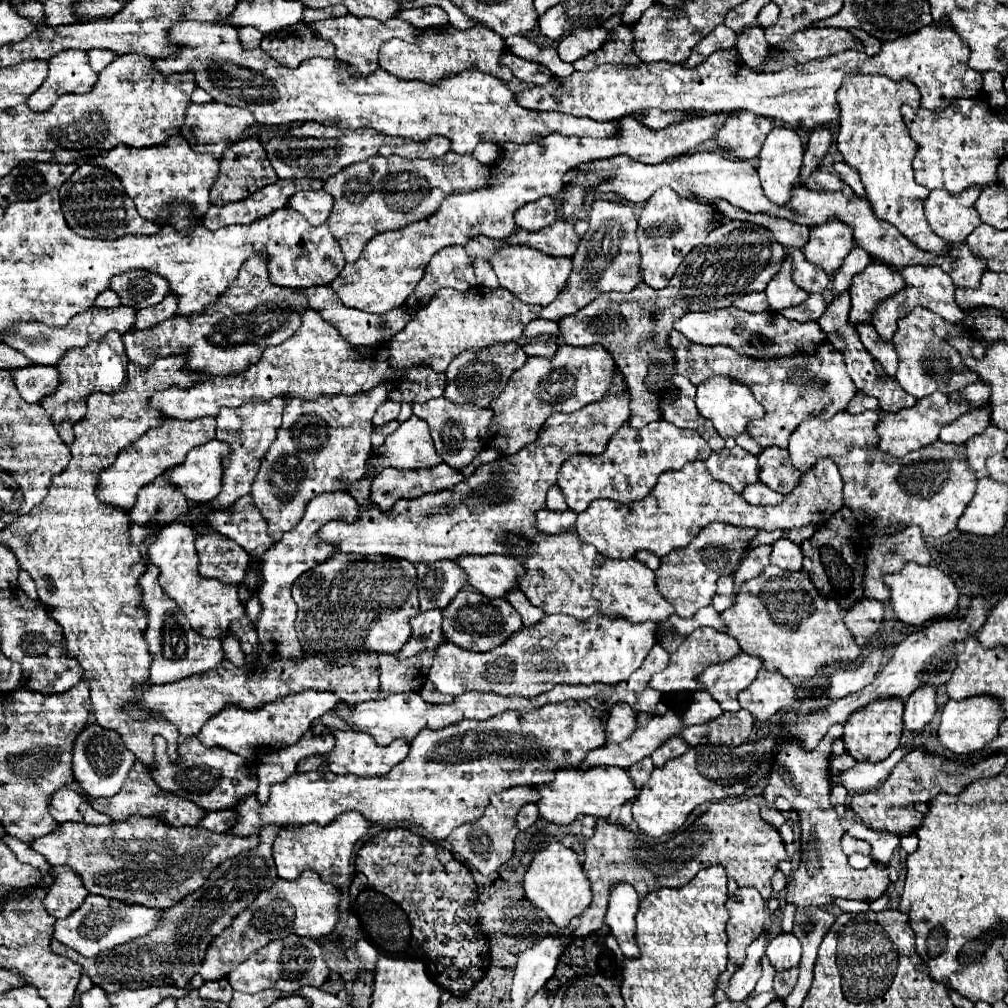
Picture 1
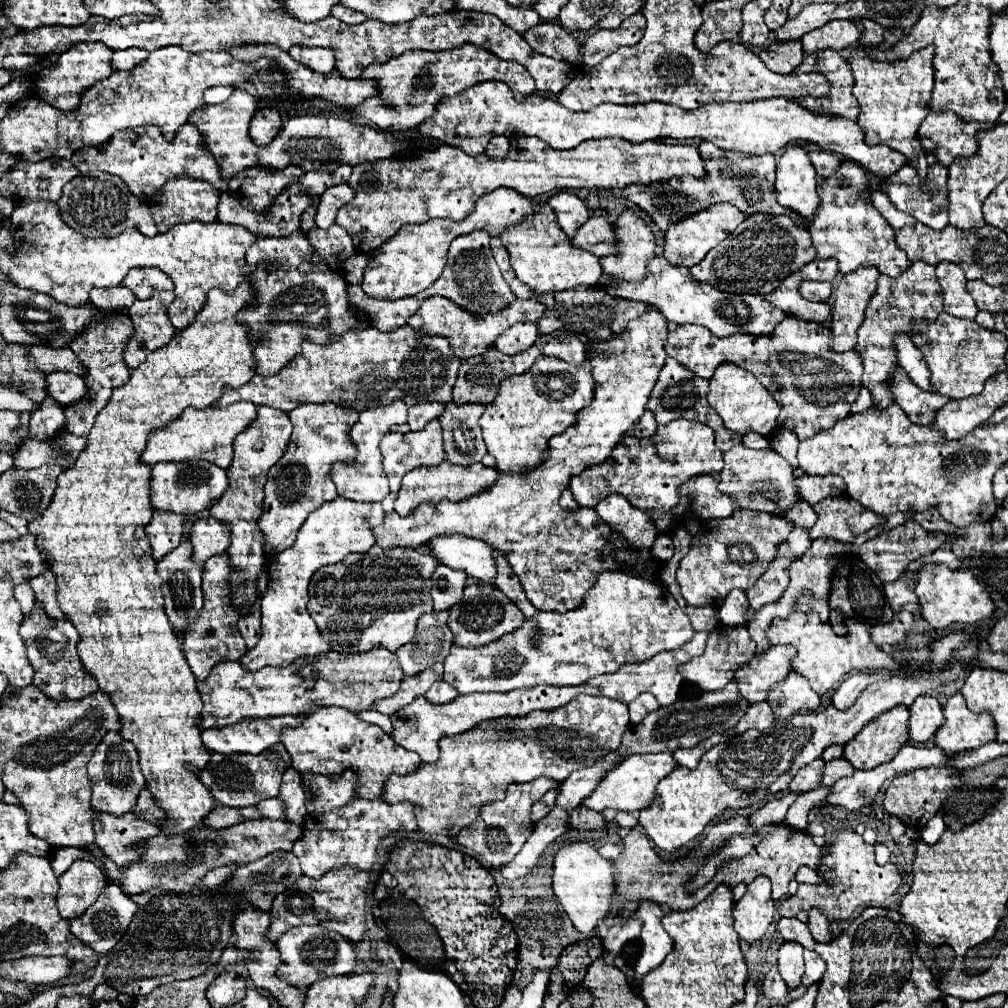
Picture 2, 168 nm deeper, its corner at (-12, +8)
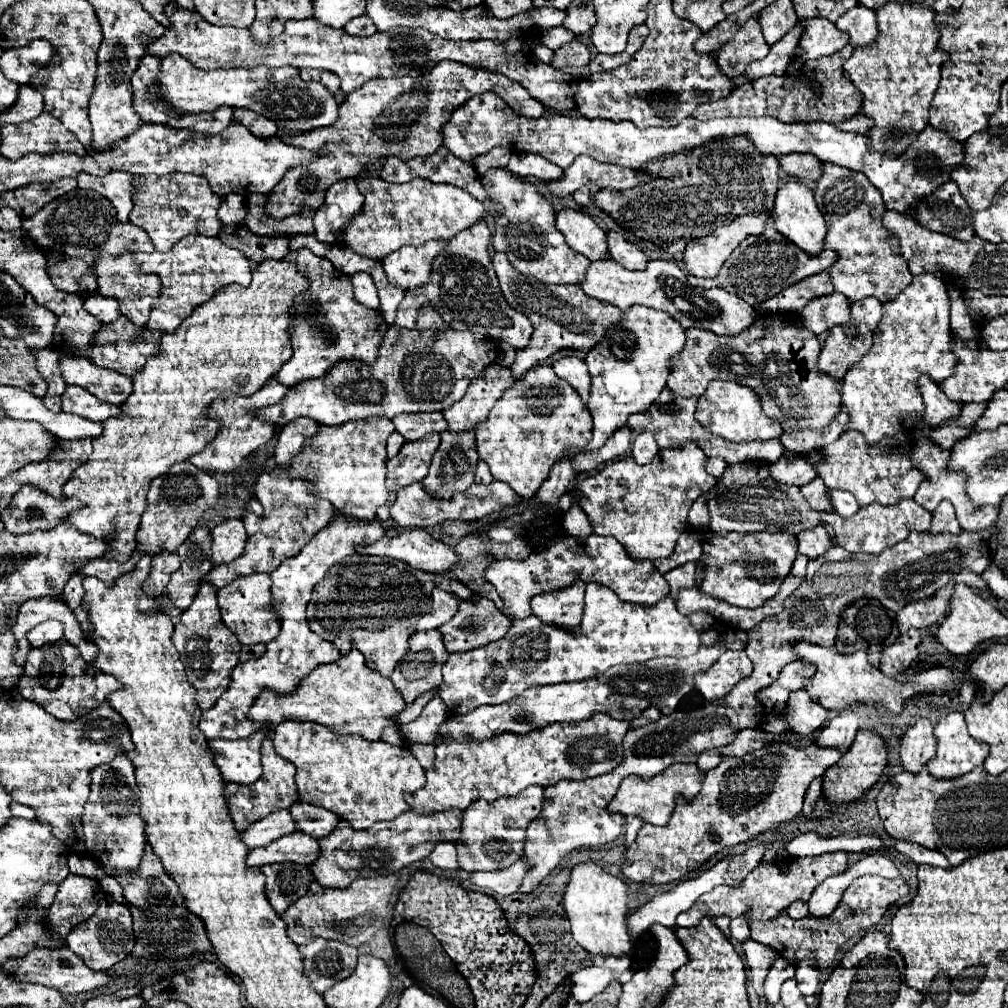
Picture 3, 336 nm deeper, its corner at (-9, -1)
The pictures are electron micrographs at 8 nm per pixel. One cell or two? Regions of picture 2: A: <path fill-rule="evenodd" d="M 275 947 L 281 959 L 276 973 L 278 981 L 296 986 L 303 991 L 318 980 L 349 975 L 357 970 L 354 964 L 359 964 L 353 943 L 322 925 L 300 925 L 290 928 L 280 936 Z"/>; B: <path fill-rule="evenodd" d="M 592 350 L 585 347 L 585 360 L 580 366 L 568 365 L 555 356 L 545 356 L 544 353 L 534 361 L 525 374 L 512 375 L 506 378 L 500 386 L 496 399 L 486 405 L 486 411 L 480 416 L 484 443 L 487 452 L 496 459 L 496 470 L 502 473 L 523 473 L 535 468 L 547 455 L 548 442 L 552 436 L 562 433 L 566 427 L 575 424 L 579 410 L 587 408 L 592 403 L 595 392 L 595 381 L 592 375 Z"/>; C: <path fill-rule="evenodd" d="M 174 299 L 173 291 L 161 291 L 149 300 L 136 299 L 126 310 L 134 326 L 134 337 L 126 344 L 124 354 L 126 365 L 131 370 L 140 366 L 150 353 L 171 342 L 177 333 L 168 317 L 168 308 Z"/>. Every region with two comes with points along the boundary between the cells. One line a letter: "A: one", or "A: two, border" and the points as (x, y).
A: one
B: one
C: one

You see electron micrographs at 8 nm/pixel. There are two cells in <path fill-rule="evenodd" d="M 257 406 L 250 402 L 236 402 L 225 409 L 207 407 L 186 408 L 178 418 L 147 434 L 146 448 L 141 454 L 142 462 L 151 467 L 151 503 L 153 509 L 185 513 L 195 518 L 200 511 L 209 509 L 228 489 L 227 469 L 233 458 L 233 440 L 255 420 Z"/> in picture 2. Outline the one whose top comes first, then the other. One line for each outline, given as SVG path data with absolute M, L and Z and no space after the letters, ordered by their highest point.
M236 402L225 409L207 407L186 408L178 418L147 434L146 448L141 454L142 462L154 467L162 461L204 460L228 469L233 458L233 440L255 420L257 406L250 402Z
M204 460L162 461L151 467L151 503L153 509L185 513L195 518L200 511L209 509L228 489L227 469Z

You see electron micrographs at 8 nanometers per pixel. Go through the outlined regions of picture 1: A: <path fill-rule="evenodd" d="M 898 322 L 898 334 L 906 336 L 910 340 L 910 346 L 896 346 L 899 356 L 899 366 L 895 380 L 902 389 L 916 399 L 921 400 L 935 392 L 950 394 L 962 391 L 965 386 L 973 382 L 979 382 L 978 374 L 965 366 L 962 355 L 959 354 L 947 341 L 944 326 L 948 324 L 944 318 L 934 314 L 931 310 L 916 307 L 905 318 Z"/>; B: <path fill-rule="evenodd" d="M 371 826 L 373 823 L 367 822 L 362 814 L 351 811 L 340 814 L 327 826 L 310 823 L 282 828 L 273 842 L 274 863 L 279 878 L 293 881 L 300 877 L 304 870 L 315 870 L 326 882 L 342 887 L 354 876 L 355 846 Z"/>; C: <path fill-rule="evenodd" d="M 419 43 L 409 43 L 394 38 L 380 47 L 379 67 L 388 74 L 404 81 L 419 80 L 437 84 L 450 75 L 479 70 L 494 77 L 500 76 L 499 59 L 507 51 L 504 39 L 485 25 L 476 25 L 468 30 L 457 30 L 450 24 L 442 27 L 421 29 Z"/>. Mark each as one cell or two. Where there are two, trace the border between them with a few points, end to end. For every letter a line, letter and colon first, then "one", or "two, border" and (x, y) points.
A: one
B: one
C: one

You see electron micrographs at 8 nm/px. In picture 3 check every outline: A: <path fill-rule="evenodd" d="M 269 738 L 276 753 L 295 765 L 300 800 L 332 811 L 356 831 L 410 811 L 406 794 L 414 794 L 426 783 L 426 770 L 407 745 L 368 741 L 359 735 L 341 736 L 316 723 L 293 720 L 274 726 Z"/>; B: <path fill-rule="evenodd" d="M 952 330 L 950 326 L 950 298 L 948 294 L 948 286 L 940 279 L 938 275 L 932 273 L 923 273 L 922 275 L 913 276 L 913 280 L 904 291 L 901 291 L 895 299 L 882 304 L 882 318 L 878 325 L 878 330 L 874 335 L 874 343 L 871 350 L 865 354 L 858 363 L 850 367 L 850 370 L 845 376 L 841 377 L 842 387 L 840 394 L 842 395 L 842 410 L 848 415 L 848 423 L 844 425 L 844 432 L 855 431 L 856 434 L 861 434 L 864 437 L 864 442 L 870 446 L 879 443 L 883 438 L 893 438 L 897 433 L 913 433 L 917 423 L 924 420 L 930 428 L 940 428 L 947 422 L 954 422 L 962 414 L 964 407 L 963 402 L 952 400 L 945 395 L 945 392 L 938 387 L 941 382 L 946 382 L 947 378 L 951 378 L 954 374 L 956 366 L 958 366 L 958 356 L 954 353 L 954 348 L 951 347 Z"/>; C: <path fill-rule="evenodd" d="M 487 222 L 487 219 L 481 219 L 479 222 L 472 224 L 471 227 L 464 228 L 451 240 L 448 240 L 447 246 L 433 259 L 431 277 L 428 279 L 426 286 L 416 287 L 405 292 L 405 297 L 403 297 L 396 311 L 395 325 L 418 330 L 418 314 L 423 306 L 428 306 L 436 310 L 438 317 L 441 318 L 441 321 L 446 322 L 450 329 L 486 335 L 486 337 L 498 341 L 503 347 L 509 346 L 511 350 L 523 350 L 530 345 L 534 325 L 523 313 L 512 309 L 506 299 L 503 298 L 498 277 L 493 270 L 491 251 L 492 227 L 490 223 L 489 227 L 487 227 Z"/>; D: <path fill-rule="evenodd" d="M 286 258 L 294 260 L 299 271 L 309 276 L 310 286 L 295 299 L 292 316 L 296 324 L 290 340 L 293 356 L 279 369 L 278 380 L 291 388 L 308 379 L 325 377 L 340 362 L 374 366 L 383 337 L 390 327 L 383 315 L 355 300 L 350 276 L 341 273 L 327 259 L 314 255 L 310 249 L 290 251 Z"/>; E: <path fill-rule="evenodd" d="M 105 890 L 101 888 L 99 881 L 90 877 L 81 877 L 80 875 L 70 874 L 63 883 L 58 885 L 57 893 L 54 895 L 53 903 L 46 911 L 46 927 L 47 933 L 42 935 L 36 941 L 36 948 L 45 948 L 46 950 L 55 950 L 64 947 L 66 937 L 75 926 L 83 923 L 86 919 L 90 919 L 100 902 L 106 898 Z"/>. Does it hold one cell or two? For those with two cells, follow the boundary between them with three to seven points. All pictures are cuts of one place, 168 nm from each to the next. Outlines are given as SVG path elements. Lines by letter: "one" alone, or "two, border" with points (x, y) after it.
A: one
B: two, border (937, 386), (925, 374), (917, 380), (925, 407), (923, 419)
C: one
D: one
E: one

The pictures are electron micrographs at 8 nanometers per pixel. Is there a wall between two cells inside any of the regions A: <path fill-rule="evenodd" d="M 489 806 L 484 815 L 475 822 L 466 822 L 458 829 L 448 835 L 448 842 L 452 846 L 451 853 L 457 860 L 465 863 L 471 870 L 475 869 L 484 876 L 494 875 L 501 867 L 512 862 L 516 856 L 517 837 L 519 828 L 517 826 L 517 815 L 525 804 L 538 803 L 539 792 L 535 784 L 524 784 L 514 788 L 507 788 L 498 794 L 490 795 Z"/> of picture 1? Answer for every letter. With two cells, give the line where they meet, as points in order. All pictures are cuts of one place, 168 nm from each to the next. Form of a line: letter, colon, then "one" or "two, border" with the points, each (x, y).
A: one

